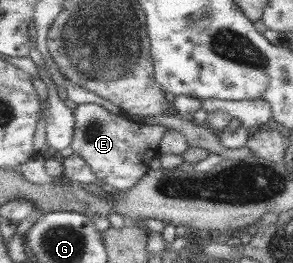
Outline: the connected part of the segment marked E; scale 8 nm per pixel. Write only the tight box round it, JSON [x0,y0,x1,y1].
[72,103,171,191]

